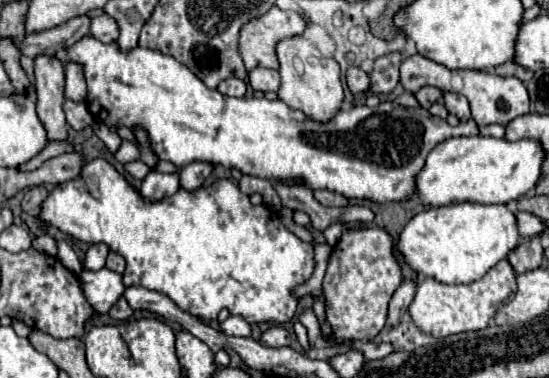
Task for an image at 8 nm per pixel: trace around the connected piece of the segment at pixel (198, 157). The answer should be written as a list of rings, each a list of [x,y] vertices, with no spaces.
[[[84,37],[70,49],[56,53],[62,63],[76,61],[84,65],[88,83],[88,107],[96,121],[104,121],[112,129],[116,125],[144,127],[150,135],[150,143],[158,159],[172,161],[178,169],[192,161],[220,163],[224,167],[236,167],[246,175],[262,179],[302,179],[310,189],[328,189],[348,199],[368,199],[372,203],[408,201],[416,195],[416,175],[424,167],[428,153],[446,139],[460,135],[478,135],[478,125],[468,119],[450,127],[446,119],[430,115],[426,109],[408,109],[392,101],[380,103],[376,109],[340,109],[330,123],[316,123],[298,109],[284,105],[284,101],[268,99],[236,99],[208,89],[188,67],[178,63],[170,55],[162,55],[152,49],[132,49],[122,53],[116,43],[104,45],[92,37]]]

